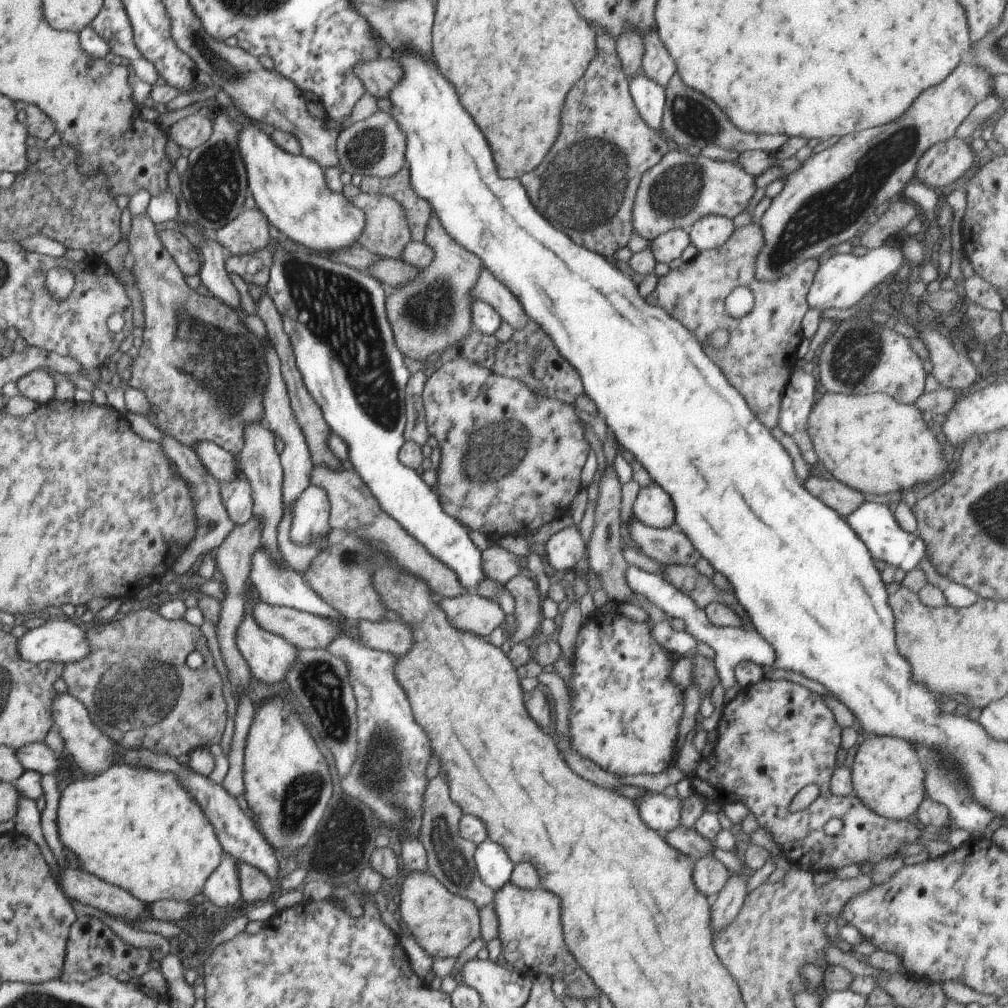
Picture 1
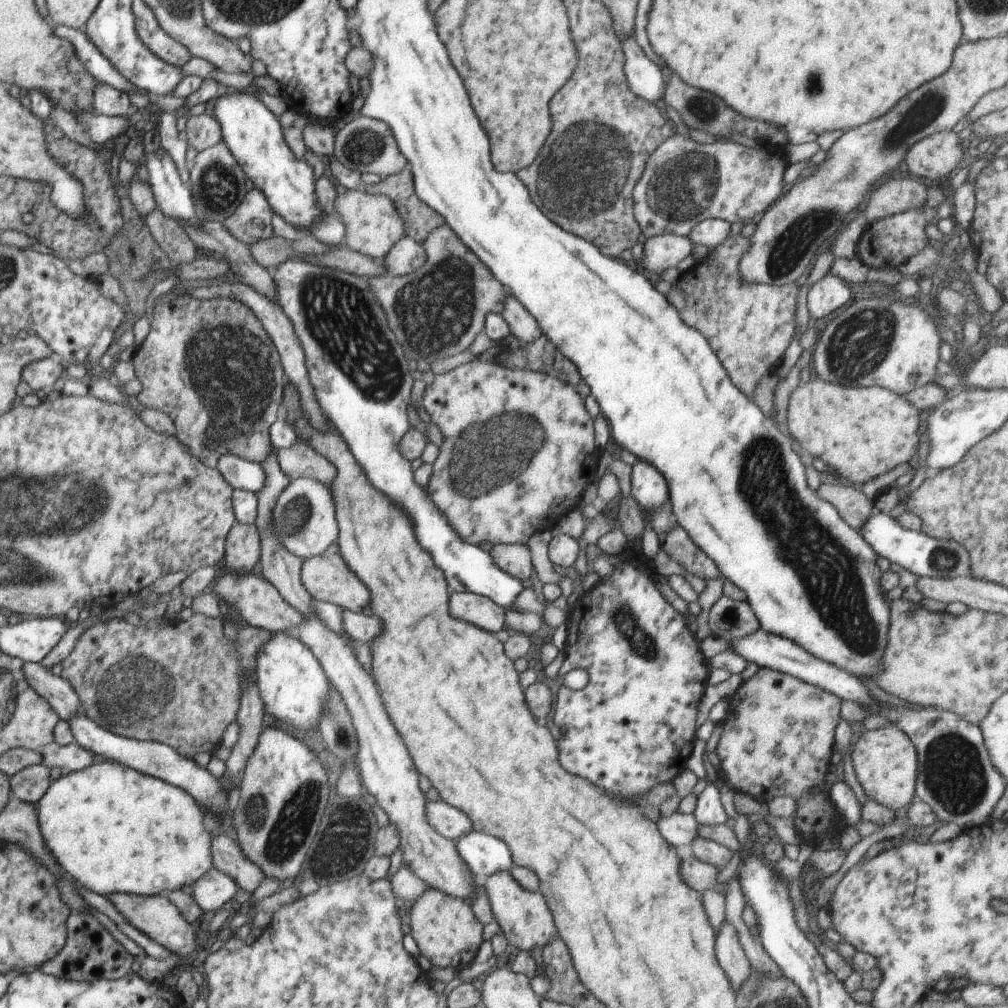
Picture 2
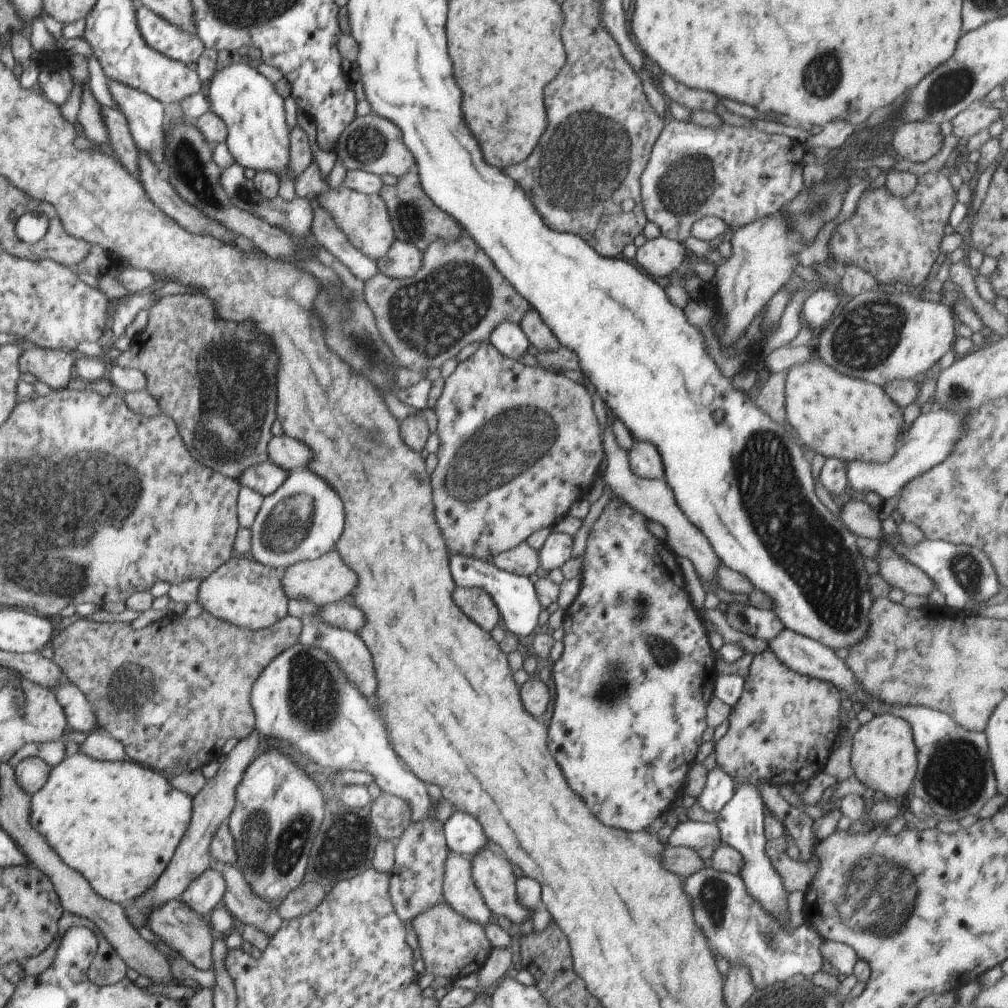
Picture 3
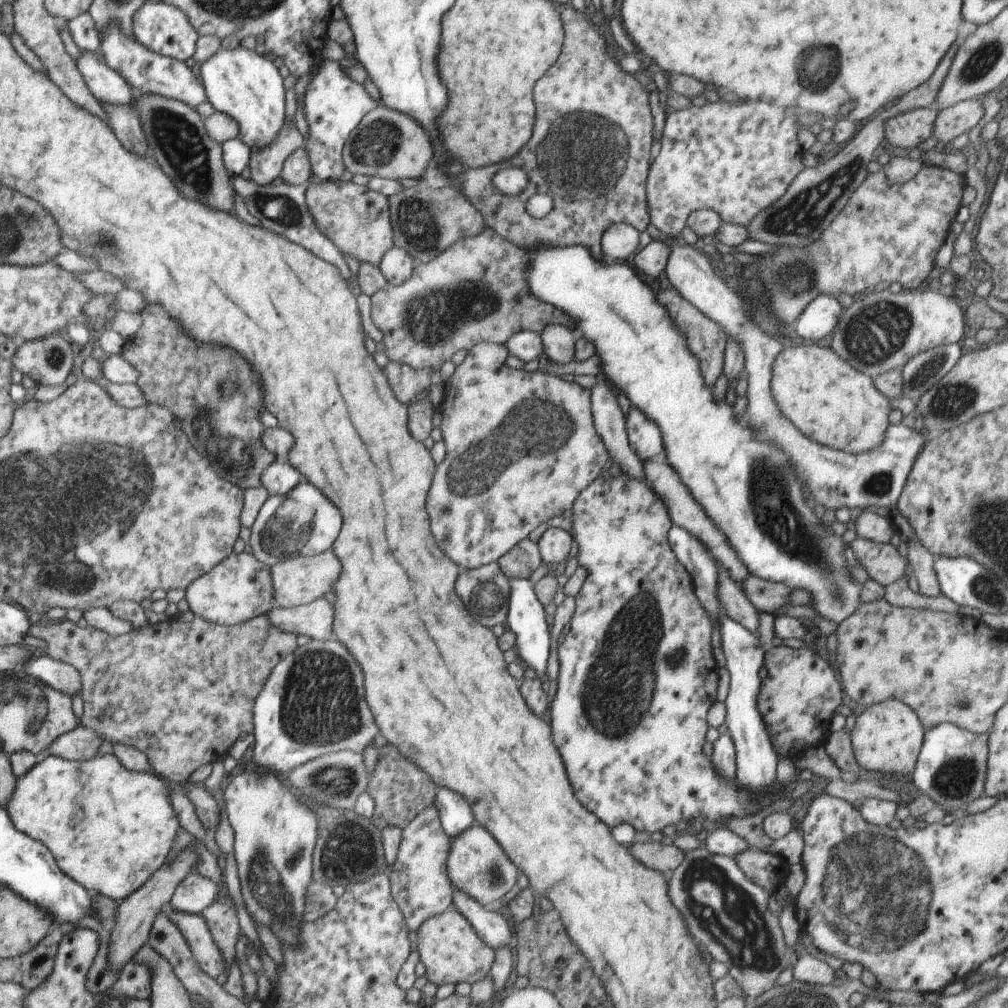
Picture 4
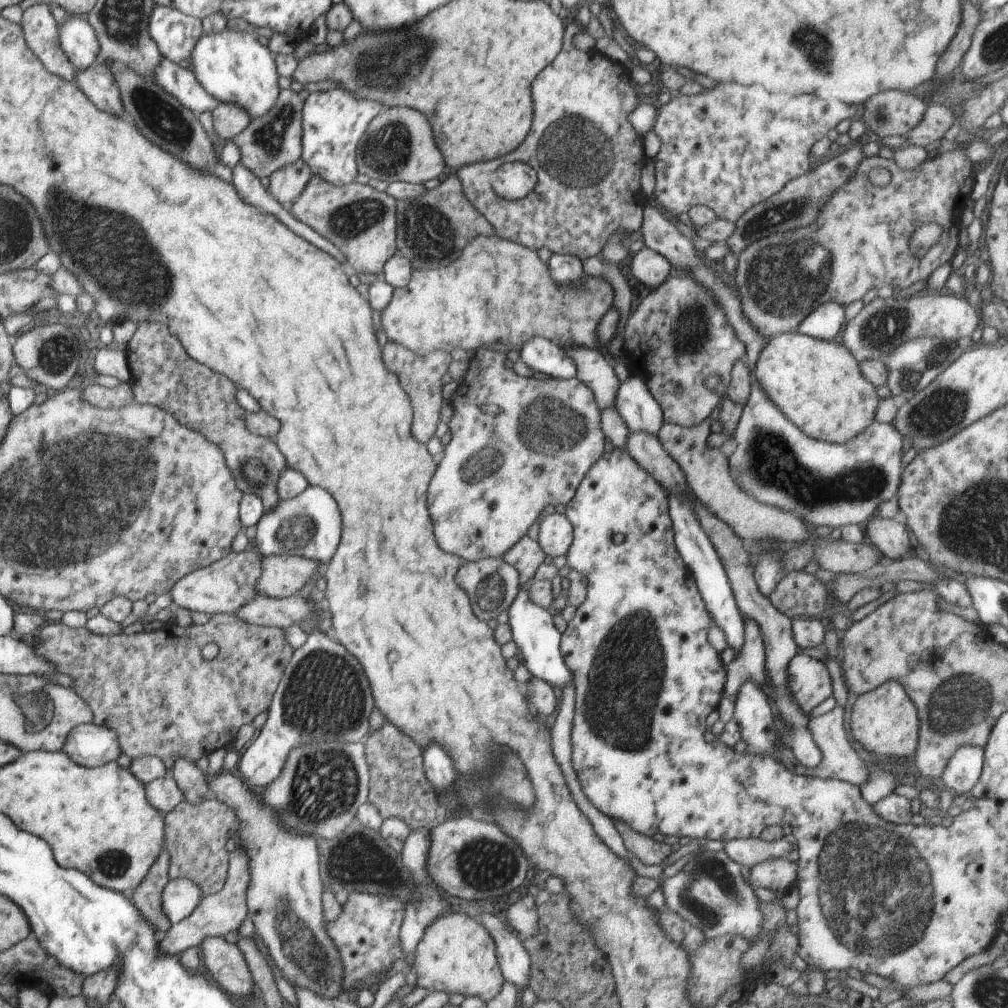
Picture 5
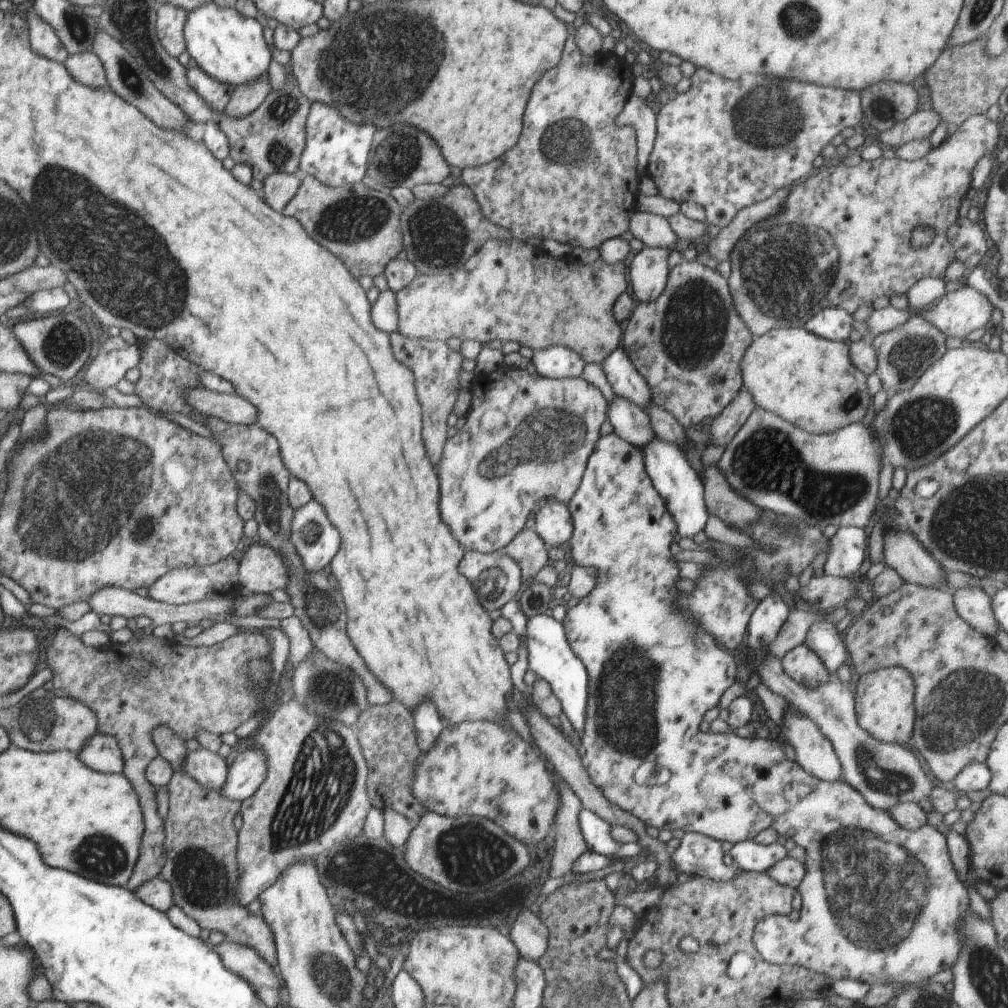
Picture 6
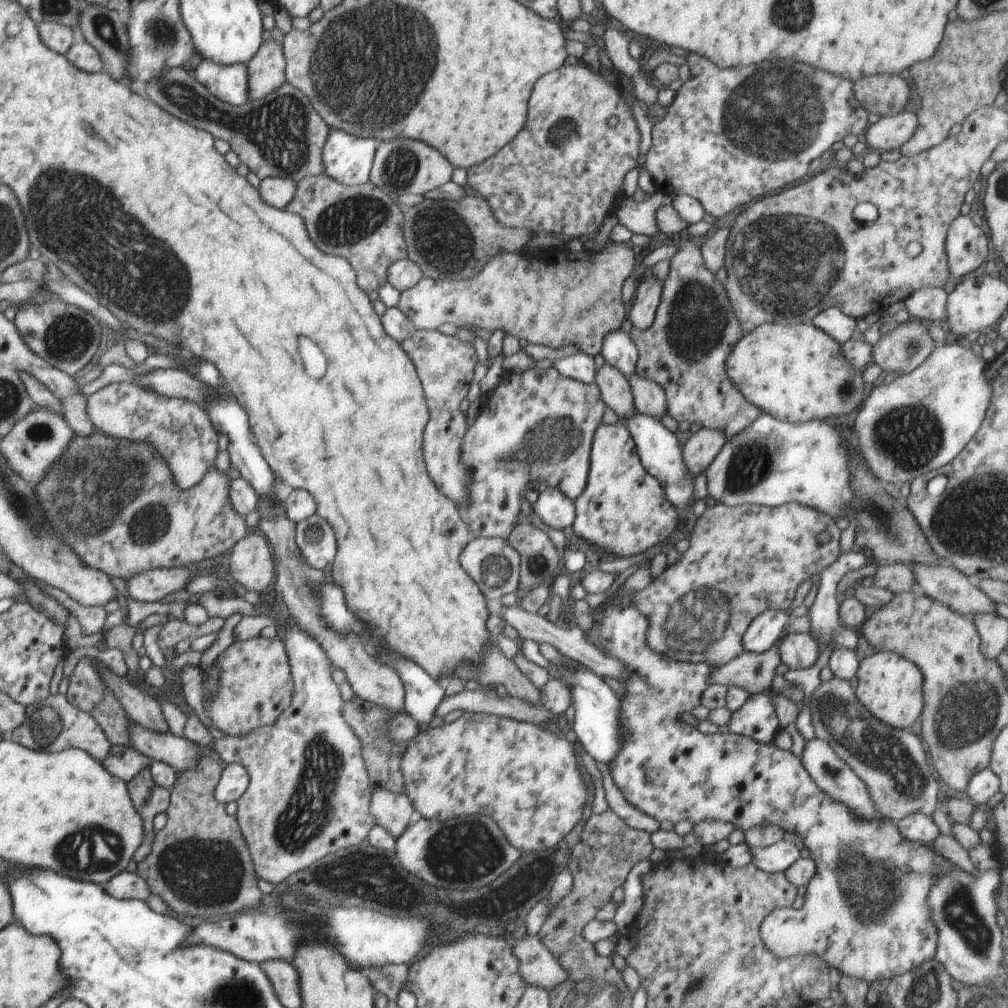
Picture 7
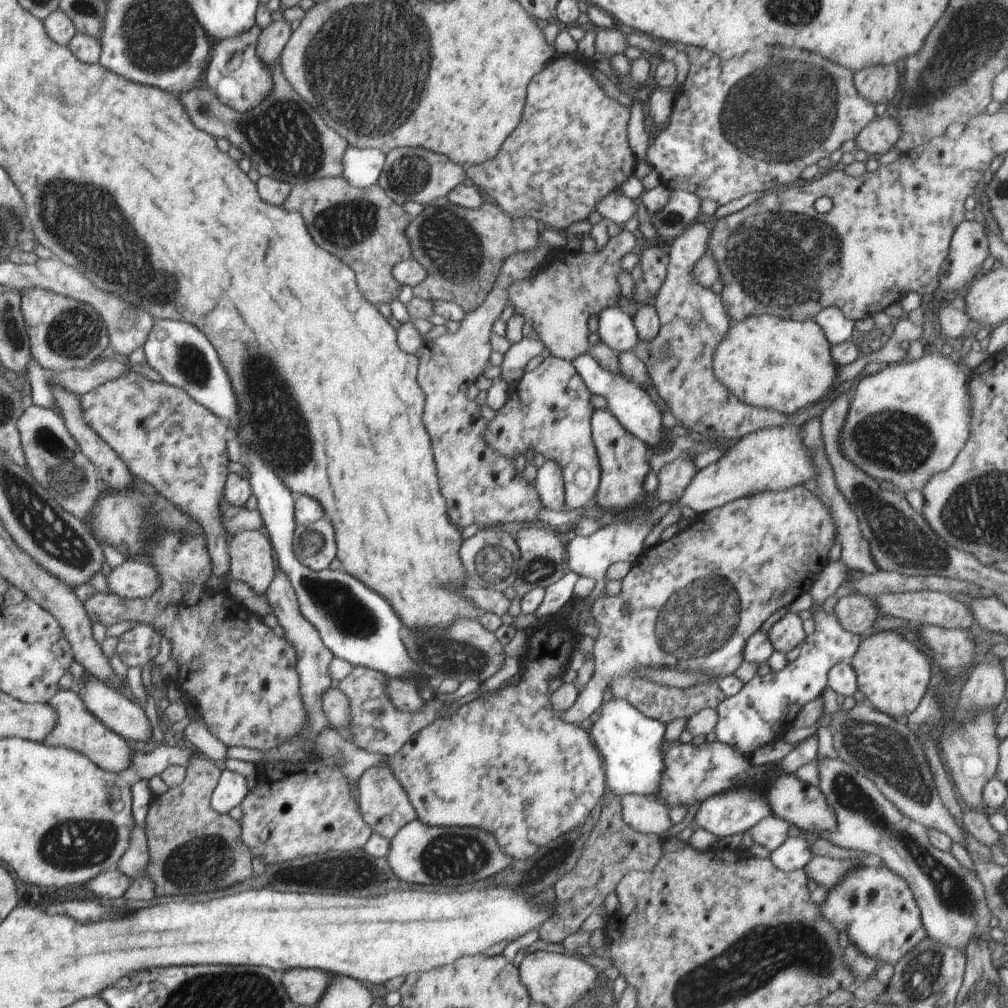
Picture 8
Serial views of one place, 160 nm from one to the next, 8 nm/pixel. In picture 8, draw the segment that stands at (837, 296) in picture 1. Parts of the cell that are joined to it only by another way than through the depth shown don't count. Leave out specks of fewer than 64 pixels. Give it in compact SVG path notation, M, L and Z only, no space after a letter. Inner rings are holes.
M834 305L818 310L812 319L822 328L831 345L849 341L854 332L855 321L846 318Z

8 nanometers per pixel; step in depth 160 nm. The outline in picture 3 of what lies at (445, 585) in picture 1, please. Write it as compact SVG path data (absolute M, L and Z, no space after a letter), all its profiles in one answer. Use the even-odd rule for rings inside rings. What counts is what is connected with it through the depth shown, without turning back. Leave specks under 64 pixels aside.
M281 432L270 439L267 453L270 461L289 473L296 469L306 469L314 460L314 452L306 444Z

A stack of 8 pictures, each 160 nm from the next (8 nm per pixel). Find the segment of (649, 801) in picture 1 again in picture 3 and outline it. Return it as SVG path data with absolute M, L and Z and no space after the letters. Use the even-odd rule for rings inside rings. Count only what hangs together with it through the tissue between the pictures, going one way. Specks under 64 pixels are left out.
M688 819L678 823L667 841L671 847L690 847L697 851L708 844L715 848L722 844L716 823L705 823Z

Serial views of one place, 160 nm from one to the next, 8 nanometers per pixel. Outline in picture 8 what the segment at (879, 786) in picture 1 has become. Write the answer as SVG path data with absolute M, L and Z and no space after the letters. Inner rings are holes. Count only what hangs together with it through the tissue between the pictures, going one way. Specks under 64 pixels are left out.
M880 631L860 640L860 648L850 664L857 676L857 686L865 701L875 711L900 718L909 716L924 698L932 678L932 663L913 642L892 631Z

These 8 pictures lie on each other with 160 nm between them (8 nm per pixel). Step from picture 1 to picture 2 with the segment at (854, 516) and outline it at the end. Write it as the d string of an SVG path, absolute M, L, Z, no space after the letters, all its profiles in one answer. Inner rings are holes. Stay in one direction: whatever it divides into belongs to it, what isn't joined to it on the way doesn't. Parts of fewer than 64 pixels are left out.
M874 510L870 518L858 530L863 539L874 549L877 556L888 558L919 577L956 578L971 576L971 561L967 548L956 541L945 541L904 528L890 513Z

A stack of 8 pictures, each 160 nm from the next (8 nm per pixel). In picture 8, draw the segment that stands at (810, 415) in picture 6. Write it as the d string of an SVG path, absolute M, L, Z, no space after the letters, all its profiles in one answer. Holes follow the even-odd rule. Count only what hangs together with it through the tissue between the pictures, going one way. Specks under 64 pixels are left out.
M770 314L746 316L744 320L732 321L726 336L716 346L712 370L716 379L740 402L788 416L822 400L837 386L837 366L830 356L831 346L822 328L812 318L795 321Z

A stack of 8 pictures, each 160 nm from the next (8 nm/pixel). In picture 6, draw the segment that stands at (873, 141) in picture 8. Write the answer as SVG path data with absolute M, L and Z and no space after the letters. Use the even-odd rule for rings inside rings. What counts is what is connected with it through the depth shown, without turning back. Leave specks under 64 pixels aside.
M934 109L916 111L906 120L898 121L887 131L881 132L879 140L895 149L913 140L928 139L940 122L941 114Z

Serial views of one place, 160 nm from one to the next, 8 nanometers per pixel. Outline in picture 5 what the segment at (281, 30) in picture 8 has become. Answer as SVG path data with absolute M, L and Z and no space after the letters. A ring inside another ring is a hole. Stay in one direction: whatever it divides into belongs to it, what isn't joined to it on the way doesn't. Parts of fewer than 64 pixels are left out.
M220 103L213 111L214 132L222 141L230 141L250 124L245 110L230 103Z

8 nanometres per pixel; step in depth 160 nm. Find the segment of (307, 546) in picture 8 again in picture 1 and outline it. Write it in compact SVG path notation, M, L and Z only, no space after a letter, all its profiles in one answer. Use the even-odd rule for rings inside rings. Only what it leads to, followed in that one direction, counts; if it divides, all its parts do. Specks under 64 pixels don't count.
M308 485L300 493L293 506L293 521L291 524L291 539L299 545L307 545L314 537L324 535L328 538L331 530L329 525L330 505L327 492L318 485Z

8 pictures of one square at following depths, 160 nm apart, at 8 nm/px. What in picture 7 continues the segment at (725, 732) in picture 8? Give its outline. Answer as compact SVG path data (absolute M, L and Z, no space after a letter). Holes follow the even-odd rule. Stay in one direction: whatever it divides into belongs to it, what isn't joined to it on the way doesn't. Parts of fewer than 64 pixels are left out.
M841 552L840 556L836 558L834 564L824 568L824 571L820 573L820 588L816 594L816 600L814 604L809 608L808 618L810 618L810 632L814 634L814 640L820 644L828 646L832 644L832 652L836 648L848 648L848 650L856 651L858 648L858 640L860 640L859 632L856 629L846 626L840 618L840 601L838 600L837 586L842 576L848 574L850 570L858 570L863 568L867 564L866 556L862 552ZM770 688L769 691L752 694L742 708L730 711L728 733L746 736L760 744L772 744L781 730L772 694L781 695Z

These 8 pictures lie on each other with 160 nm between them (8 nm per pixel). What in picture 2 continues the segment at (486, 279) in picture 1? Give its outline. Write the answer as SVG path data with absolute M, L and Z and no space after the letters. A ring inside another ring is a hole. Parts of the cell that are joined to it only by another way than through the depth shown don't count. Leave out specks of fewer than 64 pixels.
M514 296L504 297L503 311L500 316L508 324L511 333L522 343L532 342L540 338L540 328L536 320L526 312L526 308L514 298Z

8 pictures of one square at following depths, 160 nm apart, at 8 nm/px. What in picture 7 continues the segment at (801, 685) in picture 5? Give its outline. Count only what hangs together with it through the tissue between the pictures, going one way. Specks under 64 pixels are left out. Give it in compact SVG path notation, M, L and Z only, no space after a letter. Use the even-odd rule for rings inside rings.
M782 632L778 638L778 654L788 669L811 668L819 657L818 643L806 632Z

